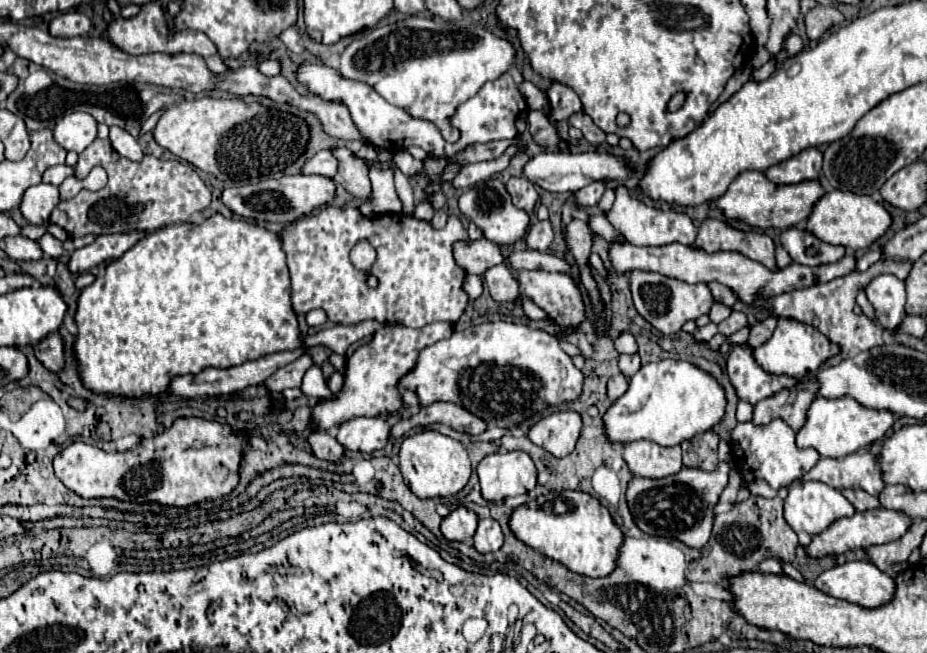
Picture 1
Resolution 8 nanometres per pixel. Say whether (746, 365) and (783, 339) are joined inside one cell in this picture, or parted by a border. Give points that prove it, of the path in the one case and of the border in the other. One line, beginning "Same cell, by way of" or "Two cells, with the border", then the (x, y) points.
Two cells, with the border (754, 349), (756, 362), (766, 372), (779, 375), (786, 374), (786, 376), (796, 378), (808, 376)

